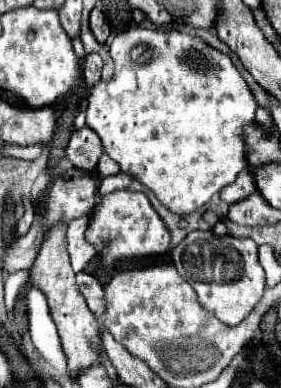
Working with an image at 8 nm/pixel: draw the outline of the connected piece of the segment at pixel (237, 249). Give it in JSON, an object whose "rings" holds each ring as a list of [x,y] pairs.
{"rings":[[[195,230],[171,250],[171,260],[179,274],[193,286],[203,308],[213,312],[221,322],[235,326],[249,316],[251,308],[263,298],[265,272],[257,260],[257,244],[251,238],[217,238],[211,230]]]}

